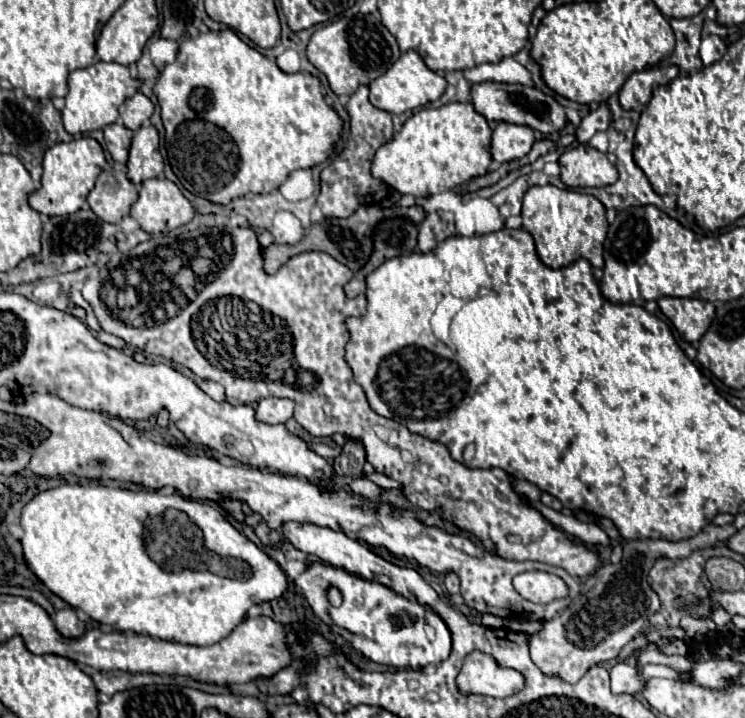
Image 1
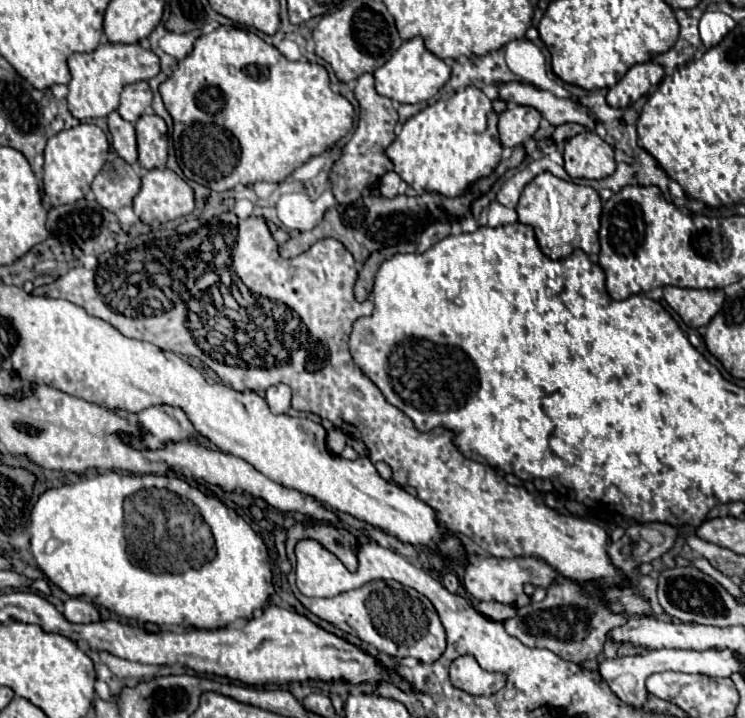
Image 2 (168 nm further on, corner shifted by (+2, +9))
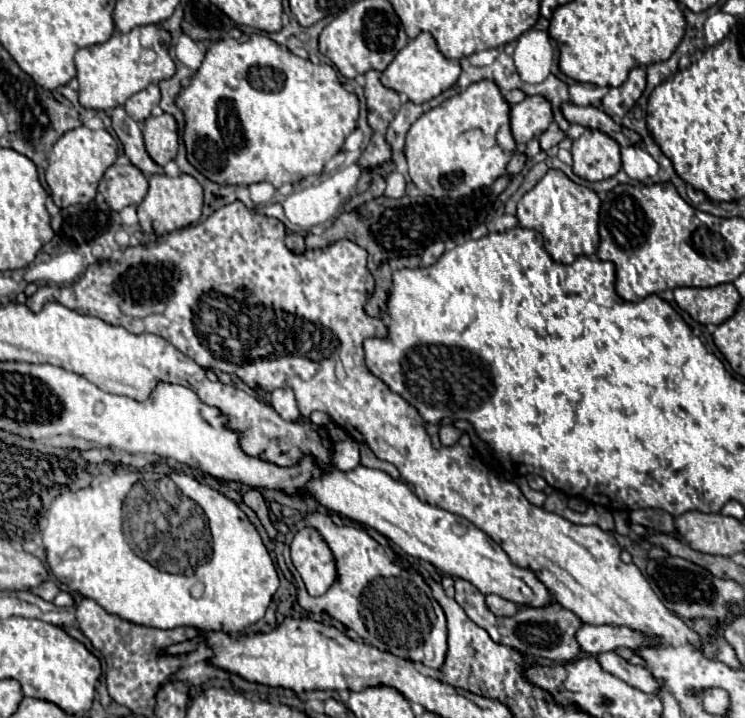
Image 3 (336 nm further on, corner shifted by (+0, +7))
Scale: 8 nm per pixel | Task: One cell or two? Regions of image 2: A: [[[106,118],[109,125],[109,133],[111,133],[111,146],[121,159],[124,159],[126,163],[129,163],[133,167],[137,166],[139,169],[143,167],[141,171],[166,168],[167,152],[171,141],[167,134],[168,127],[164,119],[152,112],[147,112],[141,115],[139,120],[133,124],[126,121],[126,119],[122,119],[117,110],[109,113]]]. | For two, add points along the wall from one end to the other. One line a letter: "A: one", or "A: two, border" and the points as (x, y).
A: two, border (134, 124), (136, 145), (137, 165)

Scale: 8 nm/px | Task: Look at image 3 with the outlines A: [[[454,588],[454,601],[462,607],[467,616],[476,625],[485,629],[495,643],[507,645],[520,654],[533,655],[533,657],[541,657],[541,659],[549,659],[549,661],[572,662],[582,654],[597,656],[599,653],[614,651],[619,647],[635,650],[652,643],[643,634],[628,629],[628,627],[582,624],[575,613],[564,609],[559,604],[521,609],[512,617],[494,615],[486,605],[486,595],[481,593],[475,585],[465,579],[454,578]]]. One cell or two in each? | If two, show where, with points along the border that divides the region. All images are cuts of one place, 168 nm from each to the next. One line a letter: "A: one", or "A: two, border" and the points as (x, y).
A: two, border (582, 624), (574, 632), (574, 638), (582, 653)

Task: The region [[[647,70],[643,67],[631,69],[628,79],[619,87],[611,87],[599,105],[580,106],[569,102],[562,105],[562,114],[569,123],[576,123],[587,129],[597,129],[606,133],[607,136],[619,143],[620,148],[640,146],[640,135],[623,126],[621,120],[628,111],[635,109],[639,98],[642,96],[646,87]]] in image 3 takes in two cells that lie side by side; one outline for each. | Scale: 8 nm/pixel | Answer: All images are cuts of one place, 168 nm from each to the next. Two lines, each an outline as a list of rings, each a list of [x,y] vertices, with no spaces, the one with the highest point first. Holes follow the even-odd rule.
[[[643,67],[631,69],[628,79],[619,87],[611,87],[601,102],[599,108],[612,119],[621,122],[628,111],[635,109],[639,98],[642,96],[647,78],[647,70]]]
[[[569,102],[562,105],[562,114],[569,123],[606,133],[619,143],[620,148],[640,146],[640,135],[609,117],[599,105],[580,106]]]

